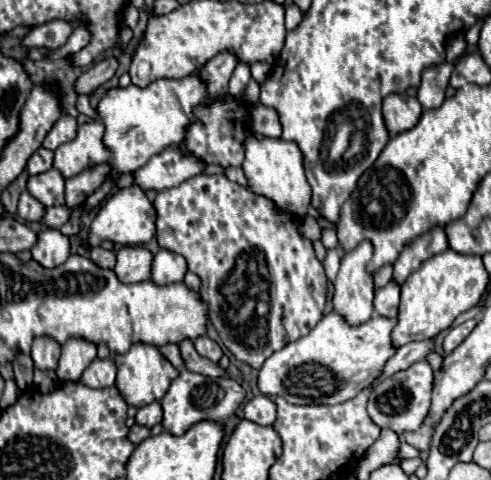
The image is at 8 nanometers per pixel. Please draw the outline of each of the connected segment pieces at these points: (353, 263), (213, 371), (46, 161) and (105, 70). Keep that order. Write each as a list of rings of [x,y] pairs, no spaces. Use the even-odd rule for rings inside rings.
[[[364,240],[352,248],[352,252],[344,254],[334,282],[334,310],[352,326],[364,324],[364,320],[370,320],[374,312],[372,300],[376,288],[372,274],[366,270],[368,260],[372,260],[372,244]]]
[[[184,340],[180,344],[180,350],[182,350],[182,356],[186,360],[186,368],[192,370],[192,372],[198,372],[198,374],[206,374],[206,376],[212,376],[212,378],[228,378],[226,370],[218,364],[212,364],[210,360],[204,360],[196,350],[194,350],[194,344],[190,340]]]
[[[38,148],[32,158],[28,160],[28,166],[26,166],[26,172],[30,176],[38,176],[38,174],[44,174],[52,168],[52,160],[54,160],[54,154],[46,148]]]
[[[108,56],[104,58],[102,62],[94,64],[92,68],[88,68],[76,82],[76,90],[80,94],[90,94],[92,90],[96,90],[98,86],[106,84],[114,74],[116,74],[116,68],[118,68],[120,60],[118,56]]]

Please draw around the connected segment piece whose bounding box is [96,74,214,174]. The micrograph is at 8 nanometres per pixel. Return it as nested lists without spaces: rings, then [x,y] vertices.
[[[198,74],[184,76],[180,80],[156,80],[146,88],[130,84],[128,88],[116,88],[106,92],[96,112],[106,126],[104,144],[112,152],[112,170],[120,174],[136,172],[156,152],[180,144],[188,128],[196,122],[196,108],[212,104],[214,96],[208,94],[208,82],[200,80]]]

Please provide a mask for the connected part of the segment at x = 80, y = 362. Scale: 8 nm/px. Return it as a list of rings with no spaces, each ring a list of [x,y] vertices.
[[[68,338],[68,342],[62,346],[62,356],[58,360],[56,374],[62,382],[76,382],[80,380],[82,372],[96,360],[96,346],[88,340],[80,338]]]

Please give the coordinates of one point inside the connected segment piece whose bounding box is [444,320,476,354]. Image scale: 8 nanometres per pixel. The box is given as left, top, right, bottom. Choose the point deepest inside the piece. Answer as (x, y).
(456, 335)

